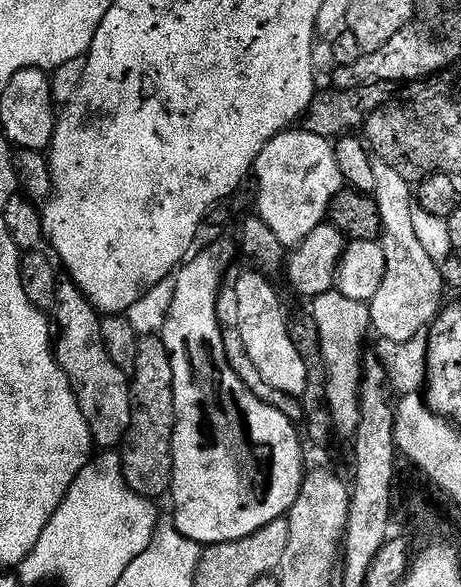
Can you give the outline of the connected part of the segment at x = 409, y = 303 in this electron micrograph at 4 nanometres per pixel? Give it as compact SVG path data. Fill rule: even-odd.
M375 163L376 186L372 193L378 204L382 219L380 243L384 250L384 282L380 290L368 302L370 322L375 333L388 342L408 342L423 335L438 319L443 307L442 288L444 281L440 265L428 258L424 246L416 239L412 230L412 186L392 166Z

